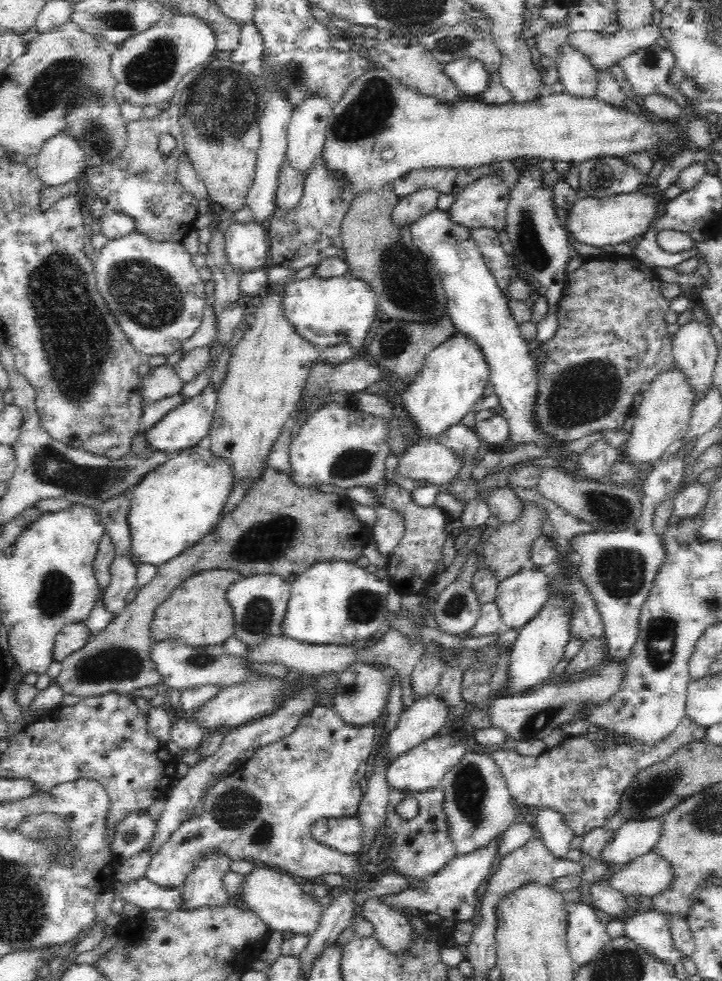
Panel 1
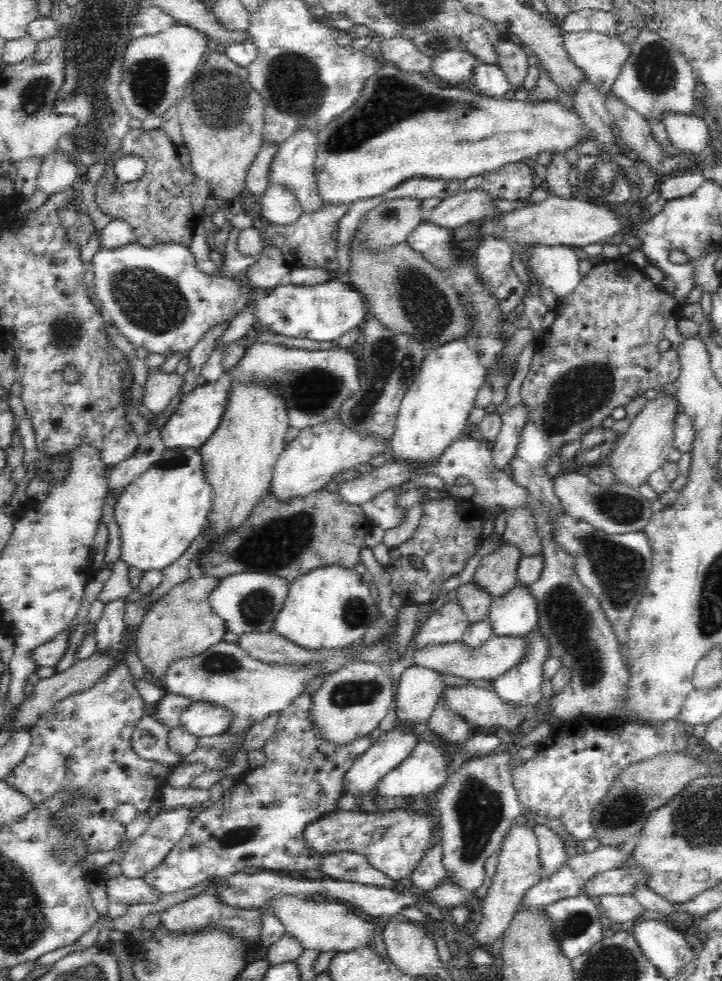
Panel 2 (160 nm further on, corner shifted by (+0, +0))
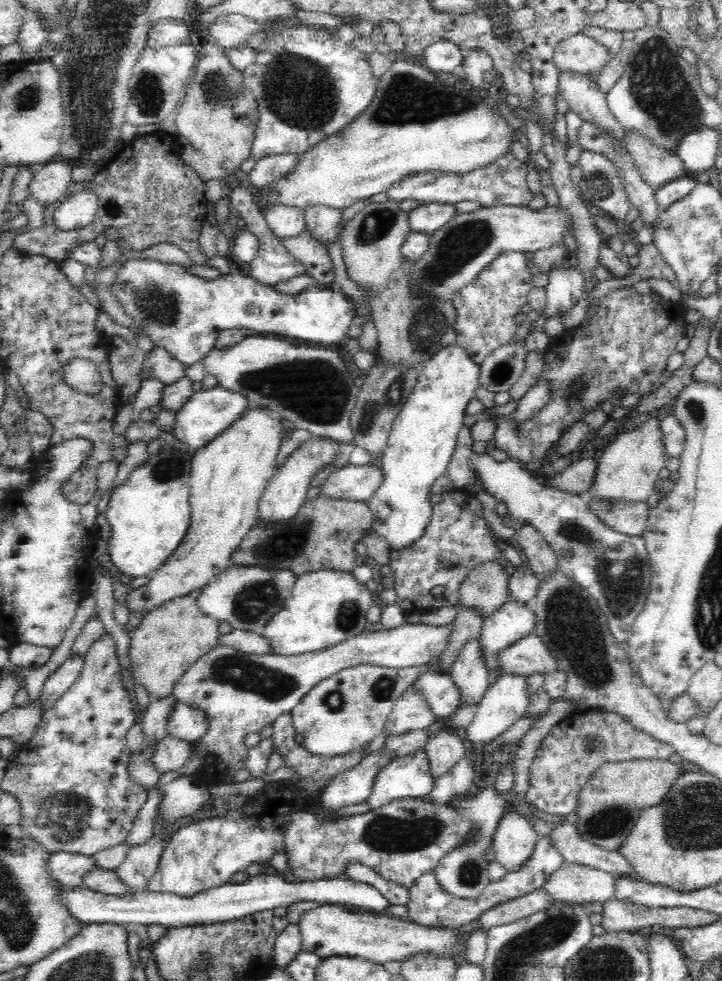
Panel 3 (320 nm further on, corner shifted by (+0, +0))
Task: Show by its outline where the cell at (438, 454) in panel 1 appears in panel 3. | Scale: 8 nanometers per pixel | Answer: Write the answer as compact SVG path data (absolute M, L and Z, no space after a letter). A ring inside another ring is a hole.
M350 463L330 475L323 485L322 494L336 500L366 503L382 487L385 476L382 467Z

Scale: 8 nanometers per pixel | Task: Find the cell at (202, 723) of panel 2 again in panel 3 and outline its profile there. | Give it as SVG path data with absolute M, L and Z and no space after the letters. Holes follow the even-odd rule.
M184 702L174 704L174 712L168 722L168 735L176 736L195 744L208 733L210 719L208 713Z

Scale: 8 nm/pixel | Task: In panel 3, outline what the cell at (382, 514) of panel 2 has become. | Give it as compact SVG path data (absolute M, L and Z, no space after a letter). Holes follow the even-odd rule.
M457 343L452 344L451 346L448 346L447 348L442 348L439 352L436 352L434 356L430 358L426 363L422 364L420 367L420 374L417 381L417 384L415 385L415 388L413 389L413 392L410 394L410 396L406 399L406 404L403 405L402 411L398 414L398 417L394 420L394 423L392 424L392 428L387 440L387 445L382 453L382 472L384 472L384 483L382 484L382 487L375 493L375 496L368 500L367 505L369 506L369 509L372 513L372 524L371 524L371 532L376 532L386 540L388 540L388 543L390 543L391 550L396 549L405 549L406 547L409 547L415 540L418 540L420 536L422 536L422 533L425 531L426 525L429 523L431 508L429 505L429 499L431 494L431 487L433 486L434 482L447 472L447 467L449 466L450 460L452 460L452 456L454 456L454 450L457 442L457 436L460 430L464 427L464 417L467 416L466 414L466 408L472 400L472 398L476 398L477 391L480 388L480 382L479 382L479 371L481 366L478 365L476 362L473 362L470 359L470 356L466 353L466 350L464 348L461 348ZM386 505L388 508L390 508L390 512L386 516L385 519L382 519L379 515L380 506Z

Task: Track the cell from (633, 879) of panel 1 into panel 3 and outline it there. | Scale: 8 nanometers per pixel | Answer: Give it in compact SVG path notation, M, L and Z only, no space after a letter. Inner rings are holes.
M566 864L546 881L542 888L552 894L555 903L603 904L617 892L616 877L585 865Z

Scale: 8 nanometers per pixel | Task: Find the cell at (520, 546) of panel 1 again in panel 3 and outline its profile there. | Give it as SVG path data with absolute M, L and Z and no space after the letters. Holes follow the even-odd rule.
M500 561L477 564L458 588L459 604L474 607L488 616L501 604L514 600L508 582L508 571Z

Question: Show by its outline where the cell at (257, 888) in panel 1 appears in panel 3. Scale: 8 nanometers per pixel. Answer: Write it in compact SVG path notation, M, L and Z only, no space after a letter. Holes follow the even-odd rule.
M324 904L300 915L298 925L301 934L301 950L312 952L322 960L332 956L361 957L384 965L387 962L402 962L420 951L442 953L453 959L454 955L465 956L466 943L460 941L458 929L426 927L406 919L387 914L358 914L348 912L342 905Z

